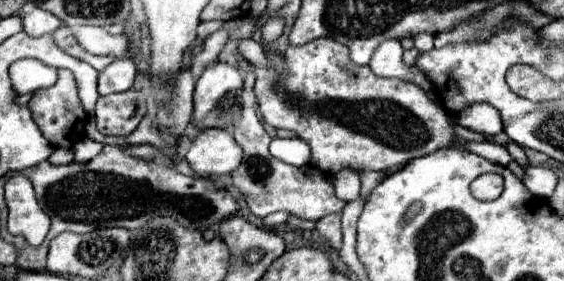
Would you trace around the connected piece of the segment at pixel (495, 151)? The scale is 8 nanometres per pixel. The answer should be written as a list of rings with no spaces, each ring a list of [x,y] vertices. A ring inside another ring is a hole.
[[[457,138],[457,148],[465,148],[469,152],[475,152],[475,154],[479,154],[479,156],[483,156],[483,158],[495,162],[495,164],[503,164],[503,166],[507,166],[513,160],[505,146],[499,146],[499,144],[493,144],[493,142],[477,144],[477,142],[467,142],[463,138]]]

